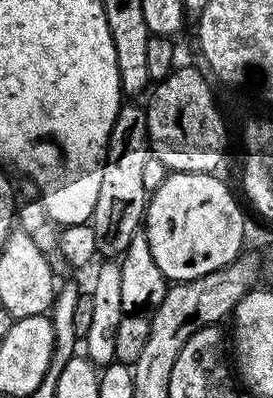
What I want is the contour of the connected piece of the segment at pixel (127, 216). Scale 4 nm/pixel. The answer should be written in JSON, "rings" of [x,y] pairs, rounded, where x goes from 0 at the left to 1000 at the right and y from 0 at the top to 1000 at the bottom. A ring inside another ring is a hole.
{"rings":[[[454,254],[414,302],[377,402],[370,472],[355,482],[355,513],[326,560],[355,593],[355,631],[392,653],[432,651],[462,633],[473,603],[513,585],[538,543],[546,487],[527,470],[524,435],[531,407],[557,389],[553,354],[535,274],[495,256],[505,254]]]}

